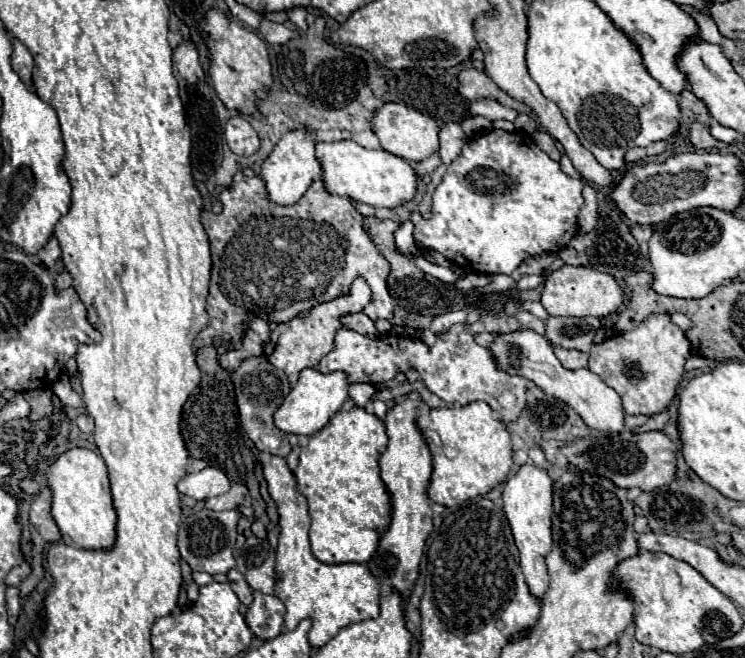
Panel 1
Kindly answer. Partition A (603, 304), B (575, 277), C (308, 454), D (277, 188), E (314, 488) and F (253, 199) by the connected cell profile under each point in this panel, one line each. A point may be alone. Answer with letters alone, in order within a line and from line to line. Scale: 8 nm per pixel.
A B
C E
D
F

